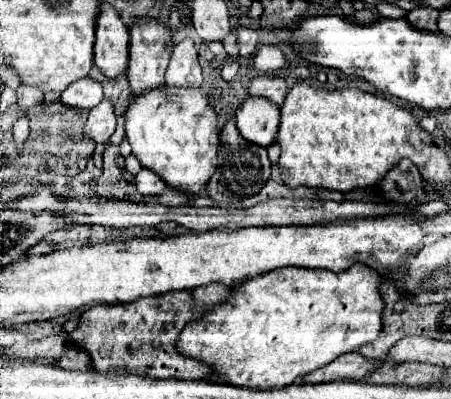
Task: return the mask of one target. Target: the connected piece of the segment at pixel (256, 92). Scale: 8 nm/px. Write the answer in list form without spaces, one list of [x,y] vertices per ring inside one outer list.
[[[258,76],[252,80],[248,92],[250,96],[264,96],[272,100],[276,106],[282,106],[288,94],[288,84],[278,76]]]

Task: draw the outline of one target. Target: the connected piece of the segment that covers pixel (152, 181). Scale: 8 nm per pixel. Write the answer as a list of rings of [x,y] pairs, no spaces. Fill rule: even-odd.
[[[142,168],[142,170],[136,174],[136,188],[138,188],[140,194],[156,196],[156,194],[160,194],[160,192],[166,188],[166,184],[164,184],[164,180],[160,180],[152,170]]]

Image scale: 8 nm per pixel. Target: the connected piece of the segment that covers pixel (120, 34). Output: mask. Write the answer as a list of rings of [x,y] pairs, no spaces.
[[[102,2],[102,10],[96,26],[94,64],[100,68],[100,72],[106,78],[116,80],[118,76],[126,74],[128,42],[130,42],[130,34],[128,28],[122,24],[118,12],[110,4]]]

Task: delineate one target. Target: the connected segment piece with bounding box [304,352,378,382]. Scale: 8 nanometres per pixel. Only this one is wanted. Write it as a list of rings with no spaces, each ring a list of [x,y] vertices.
[[[352,352],[352,354],[344,354],[340,358],[336,358],[334,362],[326,364],[324,368],[318,368],[316,372],[304,376],[306,382],[328,382],[334,378],[366,378],[366,374],[372,374],[372,370],[376,368],[378,360],[366,358],[360,352]]]

